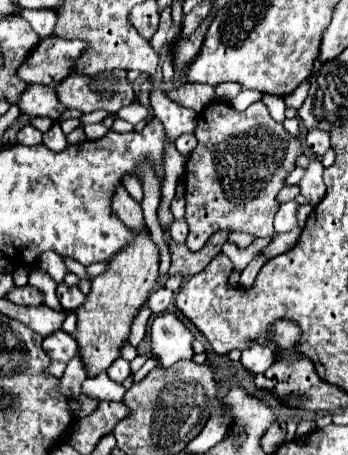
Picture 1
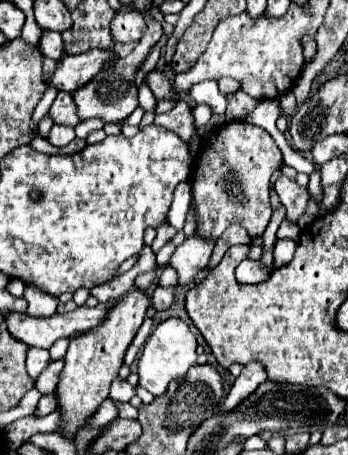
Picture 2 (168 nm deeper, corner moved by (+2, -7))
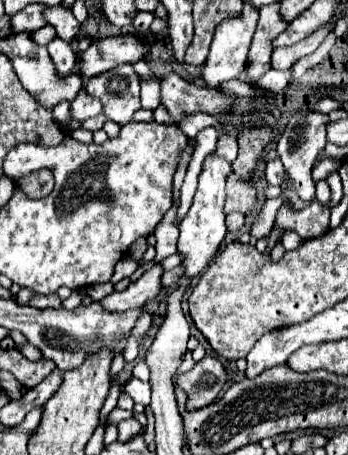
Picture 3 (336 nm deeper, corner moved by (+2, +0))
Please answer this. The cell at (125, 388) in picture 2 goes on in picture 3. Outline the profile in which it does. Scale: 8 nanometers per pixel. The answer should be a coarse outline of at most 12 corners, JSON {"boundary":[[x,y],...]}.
{"boundary":[[131,378],[125,392],[139,404],[149,406],[149,384]]}

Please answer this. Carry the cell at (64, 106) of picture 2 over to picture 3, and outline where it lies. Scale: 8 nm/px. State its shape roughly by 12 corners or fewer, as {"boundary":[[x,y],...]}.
{"boundary":[[79,90],[69,102],[77,120],[101,114],[99,100]]}

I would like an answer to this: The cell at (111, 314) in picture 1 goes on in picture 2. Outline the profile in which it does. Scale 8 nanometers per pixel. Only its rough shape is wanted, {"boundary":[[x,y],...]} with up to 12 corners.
{"boundary":[[131,289],[71,339],[55,389],[73,439],[109,397],[147,295]]}

